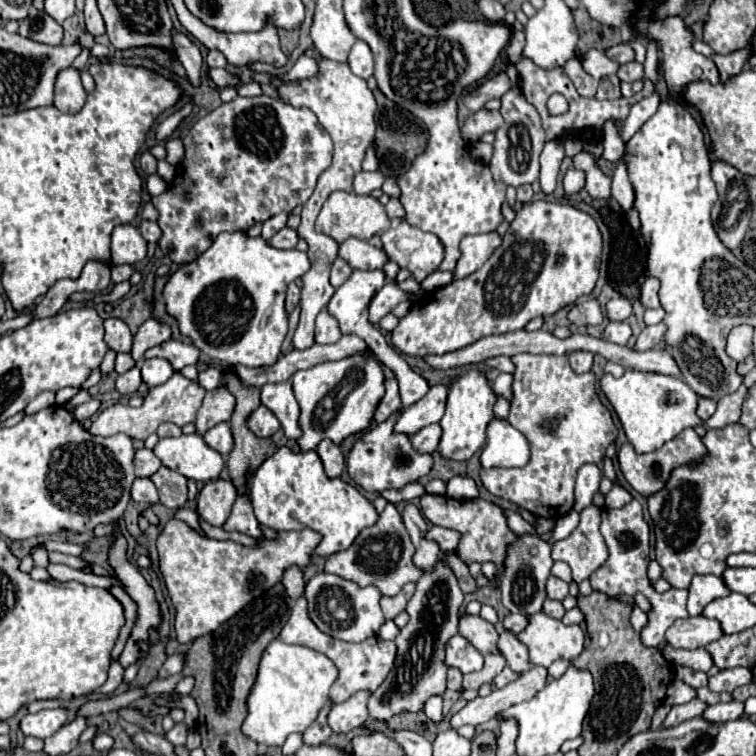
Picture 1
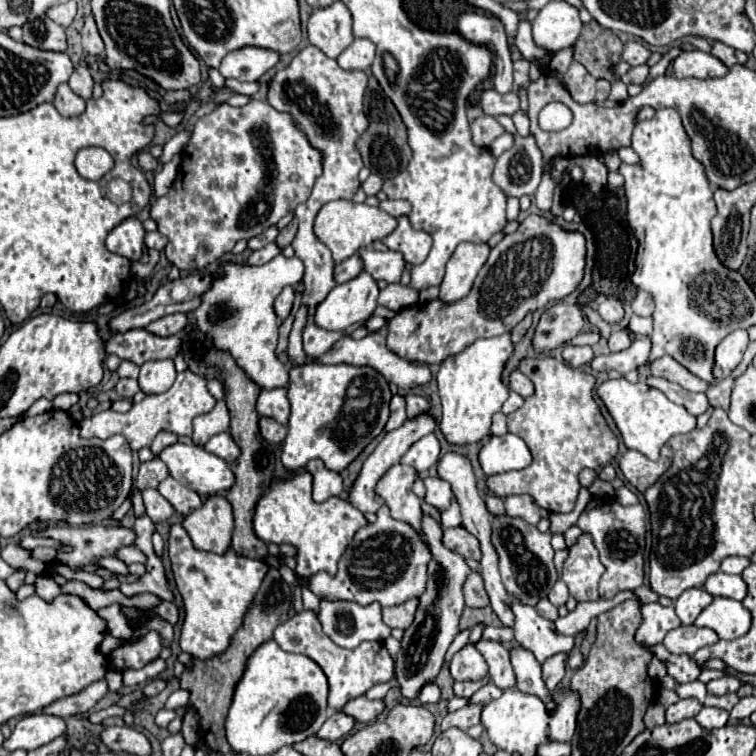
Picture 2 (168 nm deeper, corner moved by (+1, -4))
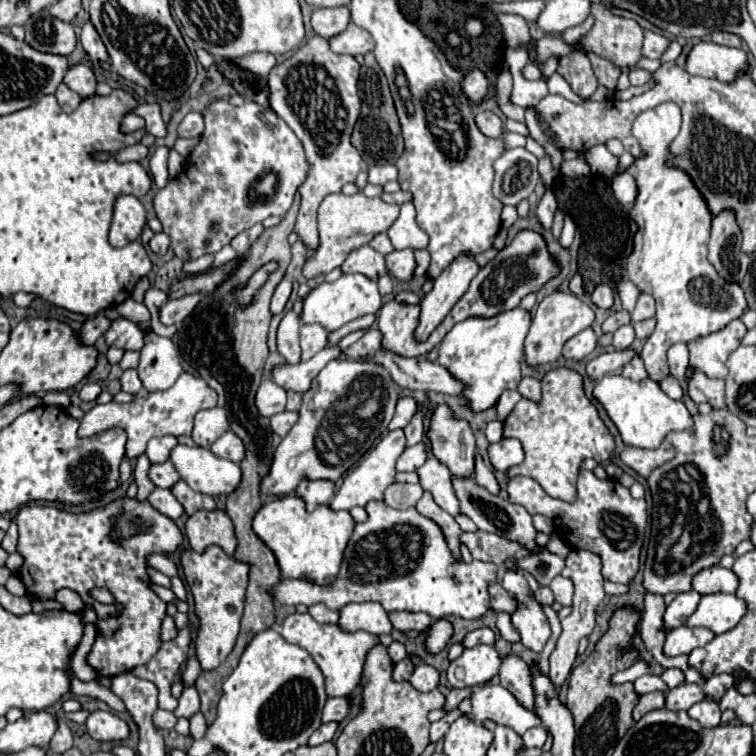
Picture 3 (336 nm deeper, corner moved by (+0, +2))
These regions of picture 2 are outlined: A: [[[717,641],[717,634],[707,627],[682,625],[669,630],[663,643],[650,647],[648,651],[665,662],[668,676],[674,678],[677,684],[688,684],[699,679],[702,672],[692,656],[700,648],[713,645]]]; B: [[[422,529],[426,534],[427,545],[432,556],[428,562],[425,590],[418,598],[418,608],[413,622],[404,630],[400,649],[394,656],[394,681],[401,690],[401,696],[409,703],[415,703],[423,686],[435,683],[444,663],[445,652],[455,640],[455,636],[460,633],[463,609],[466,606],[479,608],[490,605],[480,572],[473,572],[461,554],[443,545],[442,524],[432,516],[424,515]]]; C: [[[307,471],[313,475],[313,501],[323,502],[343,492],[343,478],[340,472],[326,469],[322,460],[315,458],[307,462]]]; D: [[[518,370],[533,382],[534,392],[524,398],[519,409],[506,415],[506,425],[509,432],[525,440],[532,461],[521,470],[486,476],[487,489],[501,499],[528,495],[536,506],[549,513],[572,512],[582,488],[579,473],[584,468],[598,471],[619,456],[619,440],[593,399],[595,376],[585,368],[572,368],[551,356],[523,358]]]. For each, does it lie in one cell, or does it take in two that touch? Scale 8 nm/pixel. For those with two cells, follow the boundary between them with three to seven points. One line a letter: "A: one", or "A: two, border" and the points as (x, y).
A: two, border (662, 643), (673, 653), (685, 653), (691, 657)
B: two, border (472, 571), (464, 579), (461, 587), (463, 600), (466, 605)
C: one
D: one

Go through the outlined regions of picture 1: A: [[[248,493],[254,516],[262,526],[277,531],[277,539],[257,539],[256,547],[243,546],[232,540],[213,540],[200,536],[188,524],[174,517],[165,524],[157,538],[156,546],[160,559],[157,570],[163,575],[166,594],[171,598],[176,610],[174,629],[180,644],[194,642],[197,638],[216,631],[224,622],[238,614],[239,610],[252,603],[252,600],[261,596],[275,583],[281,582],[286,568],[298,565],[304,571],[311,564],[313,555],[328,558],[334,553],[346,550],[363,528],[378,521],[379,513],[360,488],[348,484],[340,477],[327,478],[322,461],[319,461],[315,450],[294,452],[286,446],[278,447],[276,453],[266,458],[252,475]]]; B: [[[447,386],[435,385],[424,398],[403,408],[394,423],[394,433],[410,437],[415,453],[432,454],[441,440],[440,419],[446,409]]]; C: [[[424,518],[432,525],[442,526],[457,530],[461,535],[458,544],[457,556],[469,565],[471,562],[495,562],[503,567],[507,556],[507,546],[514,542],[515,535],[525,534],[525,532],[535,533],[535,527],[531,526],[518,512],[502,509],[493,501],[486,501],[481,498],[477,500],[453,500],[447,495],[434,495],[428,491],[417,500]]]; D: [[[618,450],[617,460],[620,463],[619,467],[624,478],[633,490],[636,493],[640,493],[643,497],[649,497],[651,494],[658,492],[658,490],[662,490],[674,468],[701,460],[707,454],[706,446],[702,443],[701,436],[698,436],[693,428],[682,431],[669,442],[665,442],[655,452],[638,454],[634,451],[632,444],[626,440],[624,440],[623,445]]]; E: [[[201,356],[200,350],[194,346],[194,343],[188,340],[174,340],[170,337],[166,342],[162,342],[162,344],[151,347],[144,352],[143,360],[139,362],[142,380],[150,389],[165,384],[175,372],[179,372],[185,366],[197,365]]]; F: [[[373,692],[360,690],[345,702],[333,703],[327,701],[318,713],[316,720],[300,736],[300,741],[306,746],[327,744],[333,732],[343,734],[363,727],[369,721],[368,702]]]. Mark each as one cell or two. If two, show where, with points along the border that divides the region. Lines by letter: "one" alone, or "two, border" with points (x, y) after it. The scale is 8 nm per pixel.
A: two, border (278, 532), (280, 530), (312, 529), (319, 535), (318, 542), (312, 550), (313, 554)
B: two, border (438, 423), (429, 423), (411, 437)
C: two, border (503, 509), (507, 525), (515, 534)
D: one
E: two, border (143, 359), (163, 357), (175, 371)
F: two, border (332, 702), (327, 713), (326, 723), (333, 731)

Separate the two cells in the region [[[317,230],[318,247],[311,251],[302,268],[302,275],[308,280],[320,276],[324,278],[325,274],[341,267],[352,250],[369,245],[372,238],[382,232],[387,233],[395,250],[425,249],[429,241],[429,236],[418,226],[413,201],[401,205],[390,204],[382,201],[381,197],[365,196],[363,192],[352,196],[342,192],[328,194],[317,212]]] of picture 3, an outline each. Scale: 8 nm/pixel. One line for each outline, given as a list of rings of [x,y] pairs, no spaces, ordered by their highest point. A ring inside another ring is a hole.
[[[342,192],[331,193],[321,202],[317,212],[317,230],[319,244],[306,258],[302,275],[311,280],[341,267],[348,254],[360,246],[369,245],[372,238],[388,229],[400,215],[400,205],[390,204],[381,200],[381,197],[365,196],[363,192],[346,196]]]
[[[413,201],[400,205],[400,215],[388,229],[387,236],[395,250],[411,248],[414,251],[428,246],[429,236],[418,226]]]

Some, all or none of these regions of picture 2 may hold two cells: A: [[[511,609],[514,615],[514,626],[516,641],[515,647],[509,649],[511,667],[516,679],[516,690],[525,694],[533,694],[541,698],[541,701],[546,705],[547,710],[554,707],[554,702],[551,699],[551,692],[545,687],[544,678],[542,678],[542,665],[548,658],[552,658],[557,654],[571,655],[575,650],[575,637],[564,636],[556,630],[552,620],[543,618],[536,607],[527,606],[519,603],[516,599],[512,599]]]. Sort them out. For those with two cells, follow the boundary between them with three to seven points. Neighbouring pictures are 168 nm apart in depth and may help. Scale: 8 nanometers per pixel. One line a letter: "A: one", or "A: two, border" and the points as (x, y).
A: two, border (517, 644), (528, 649), (541, 665)

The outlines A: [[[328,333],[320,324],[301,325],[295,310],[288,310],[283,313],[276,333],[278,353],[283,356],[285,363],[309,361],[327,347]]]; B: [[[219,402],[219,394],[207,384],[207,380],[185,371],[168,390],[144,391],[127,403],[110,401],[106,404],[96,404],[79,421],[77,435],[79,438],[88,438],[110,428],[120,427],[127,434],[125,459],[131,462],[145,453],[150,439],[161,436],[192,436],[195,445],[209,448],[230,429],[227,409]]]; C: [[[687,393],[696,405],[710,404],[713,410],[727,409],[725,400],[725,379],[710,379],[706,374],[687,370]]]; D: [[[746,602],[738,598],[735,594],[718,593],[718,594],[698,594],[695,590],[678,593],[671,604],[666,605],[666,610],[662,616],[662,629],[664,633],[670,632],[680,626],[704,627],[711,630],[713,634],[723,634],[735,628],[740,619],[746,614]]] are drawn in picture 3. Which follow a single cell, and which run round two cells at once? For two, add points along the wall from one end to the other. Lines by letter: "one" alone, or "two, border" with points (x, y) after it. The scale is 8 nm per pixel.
A: two, border (301, 325), (298, 331), (301, 360)
B: two, border (218, 404), (213, 407), (200, 409), (195, 414), (190, 432), (191, 435)
C: one
D: two, border (701, 595), (694, 611), (687, 618), (685, 624)

